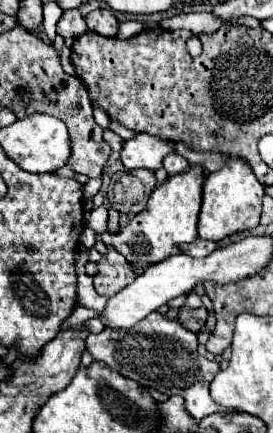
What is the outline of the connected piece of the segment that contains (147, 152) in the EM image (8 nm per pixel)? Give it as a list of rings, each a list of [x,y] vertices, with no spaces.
[[[138,133],[134,139],[124,143],[120,157],[122,157],[124,167],[128,167],[130,171],[138,167],[156,171],[162,167],[162,159],[172,151],[174,151],[172,143],[148,133]]]

